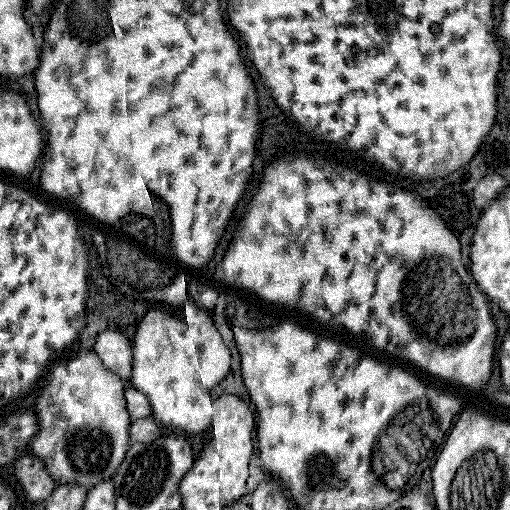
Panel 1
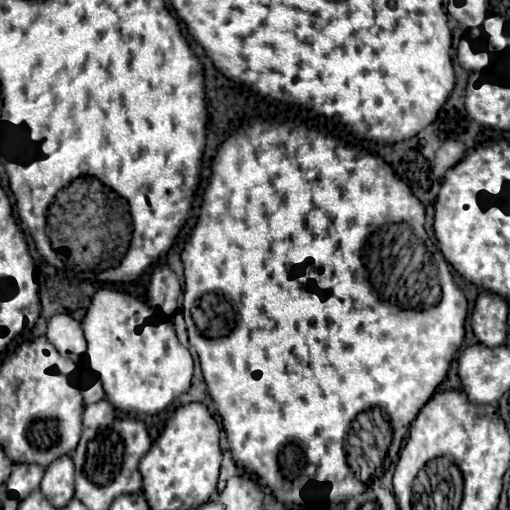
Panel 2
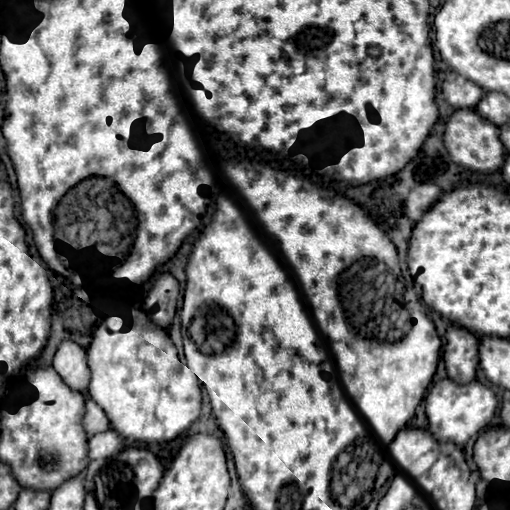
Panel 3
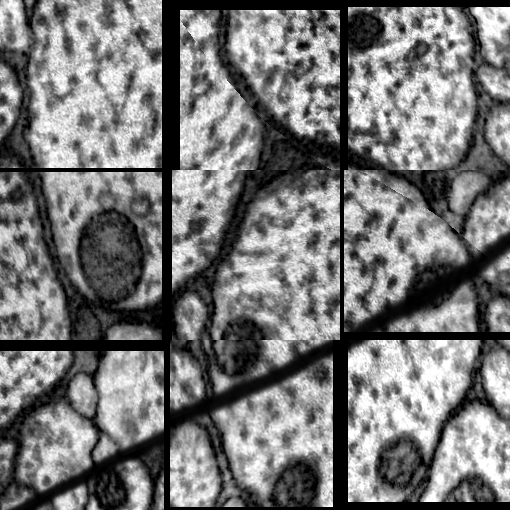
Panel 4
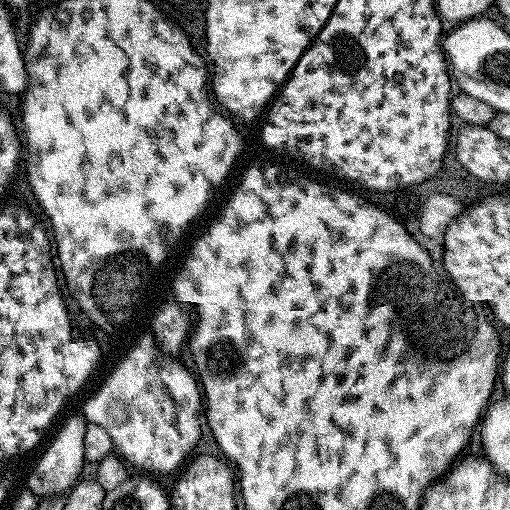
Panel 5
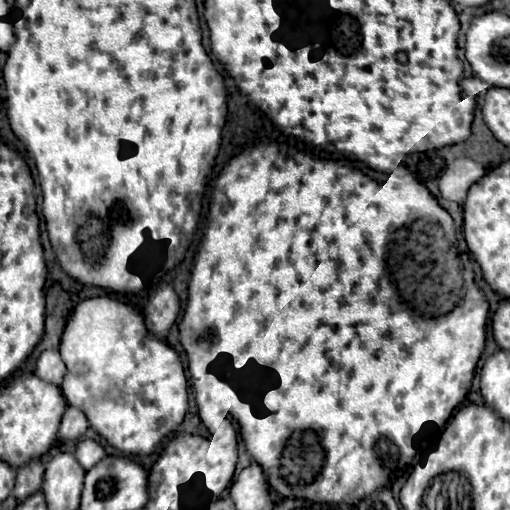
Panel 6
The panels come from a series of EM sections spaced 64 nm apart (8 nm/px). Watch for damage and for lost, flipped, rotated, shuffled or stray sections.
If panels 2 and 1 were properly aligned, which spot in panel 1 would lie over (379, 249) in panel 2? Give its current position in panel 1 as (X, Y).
(415, 276)

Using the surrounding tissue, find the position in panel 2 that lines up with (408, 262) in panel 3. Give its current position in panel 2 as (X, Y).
(431, 219)

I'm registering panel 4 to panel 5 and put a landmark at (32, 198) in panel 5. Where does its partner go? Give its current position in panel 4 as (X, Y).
(24, 144)

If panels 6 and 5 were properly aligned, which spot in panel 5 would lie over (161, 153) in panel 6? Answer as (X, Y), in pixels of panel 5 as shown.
(188, 203)

